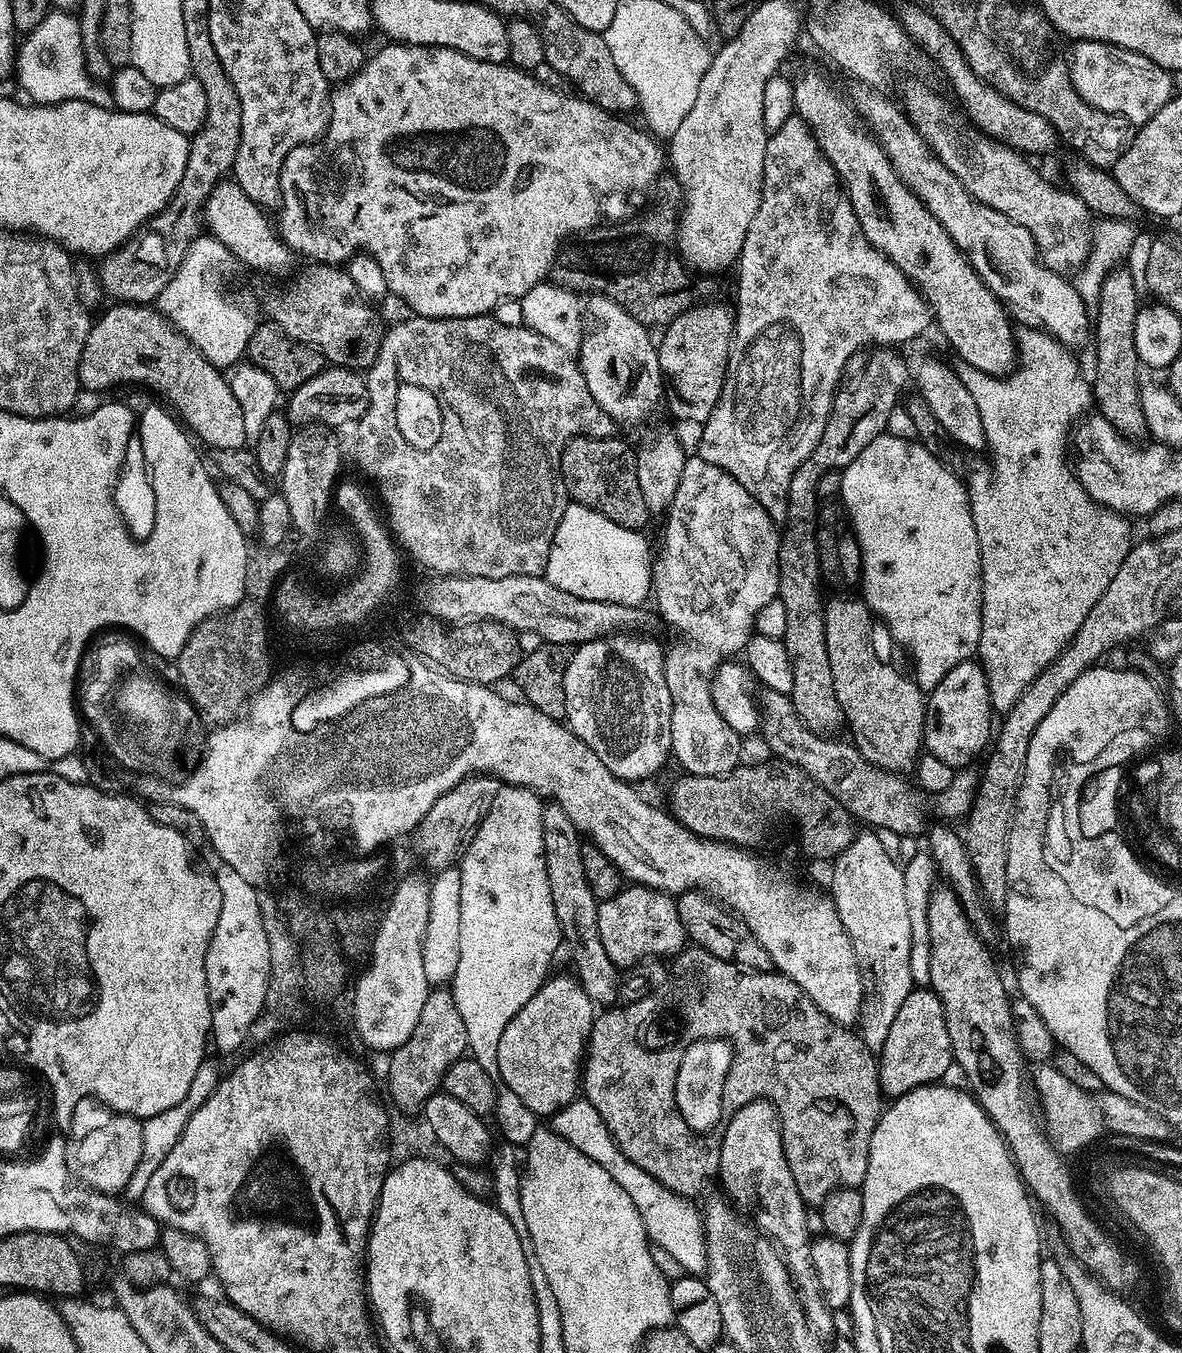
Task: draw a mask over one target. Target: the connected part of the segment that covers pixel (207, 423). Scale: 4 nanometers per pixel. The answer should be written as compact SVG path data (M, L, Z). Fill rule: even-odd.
M123 302L111 306L113 308L105 307L99 313L100 317L95 317L86 346L82 346L78 366L79 387L100 392L115 384L145 384L161 392L173 404L171 407L178 413L179 419L198 440L200 435L201 445L209 444L212 450L245 447L246 426L242 409L238 407L238 398L234 398L234 390L228 385L228 376L213 366L200 353L198 346L194 346L194 342L190 342L190 338L178 331L155 307Z

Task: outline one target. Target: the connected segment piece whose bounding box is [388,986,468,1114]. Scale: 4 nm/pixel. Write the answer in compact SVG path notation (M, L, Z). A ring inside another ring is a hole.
M444 986L433 987L422 1006L414 1034L410 1034L410 1038L406 1038L406 1042L395 1048L390 1056L392 1061L388 1064L388 1092L393 1102L400 1107L397 1109L408 1114L423 1109L427 1100L441 1091L448 1067L467 1052L466 1022L462 1022L462 1014L458 1014L458 1006L451 991Z

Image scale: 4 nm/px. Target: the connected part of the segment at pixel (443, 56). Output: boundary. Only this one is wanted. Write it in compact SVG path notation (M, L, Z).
M428 47L428 62L418 62L418 54L422 52L410 51L410 62L408 66L404 66L402 72L370 72L370 68L363 65L358 75L345 81L331 93L332 117L328 123L326 138L295 148L286 156L286 162L282 162L280 224L278 220L280 239L293 253L301 252L302 255L309 256L309 261L317 264L340 266L351 260L360 249L371 253L382 266L389 293L393 297L401 296L413 308L411 311L415 315L429 316L435 320L486 316L496 310L492 308L506 303L507 300L520 301L526 293L534 290L534 286L549 279L556 253L569 239L567 236L571 232L584 234L595 229L601 222L623 222L629 219L632 195L650 187L652 183L653 187L665 171L665 149L663 152L656 145L659 143L643 127L640 129L627 124L623 115L602 110L591 100L576 94L554 94L552 90L546 90L546 86L539 84L535 75L513 68L508 62L481 62L449 48Z

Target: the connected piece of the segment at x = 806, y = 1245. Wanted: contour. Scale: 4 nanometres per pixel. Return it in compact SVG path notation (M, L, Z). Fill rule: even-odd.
M764 1099L752 1101L738 1110L723 1125L723 1130L720 1147L718 1144L718 1180L724 1183L729 1198L737 1204L735 1207L741 1213L752 1212L753 1222L780 1247L788 1263L786 1271L798 1289L809 1325L817 1333L830 1331L833 1313L824 1305L820 1293L813 1287L816 1275L812 1269L812 1245L808 1236L809 1209L798 1194L798 1186L794 1186L794 1174L790 1174L790 1166L782 1150L782 1134L775 1108Z

